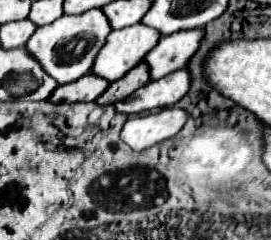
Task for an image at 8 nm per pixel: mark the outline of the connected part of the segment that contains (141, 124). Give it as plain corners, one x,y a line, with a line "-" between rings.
165,107
159,113
131,117
123,125
121,139
135,151
175,137
187,123
189,113
179,107

